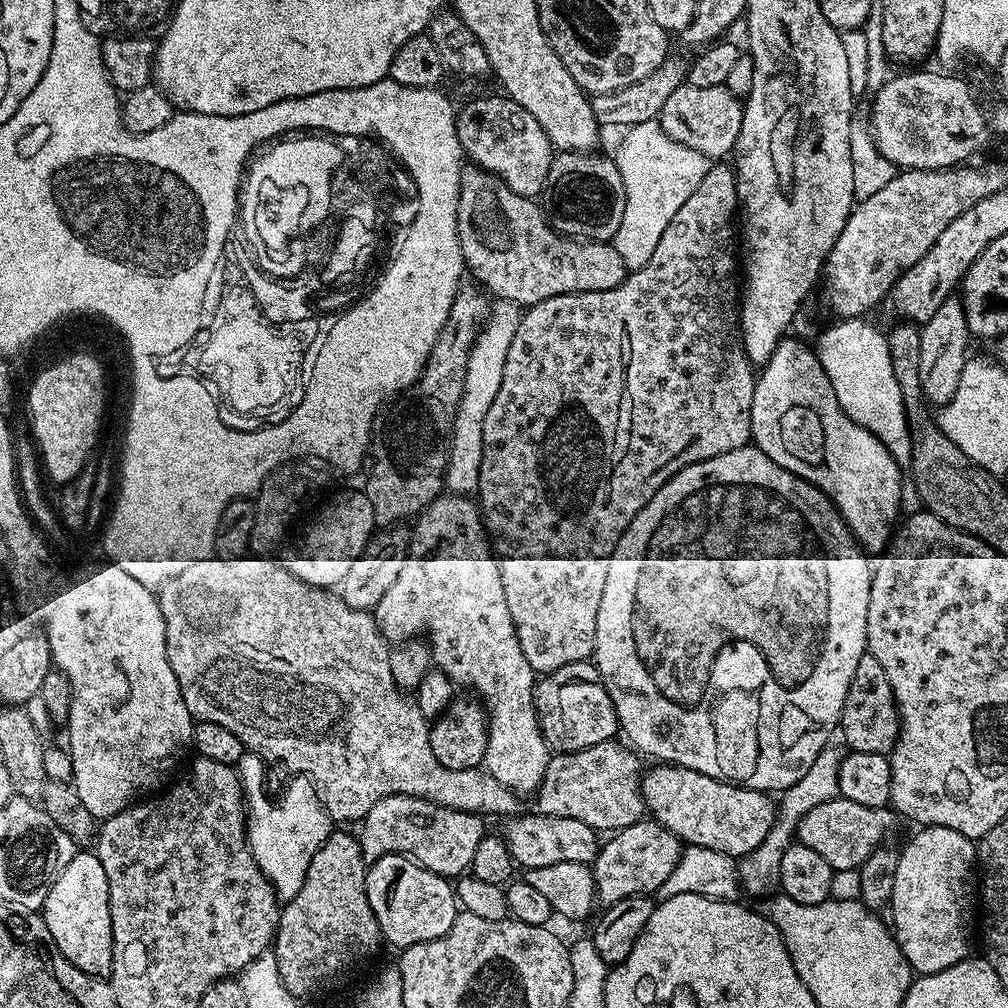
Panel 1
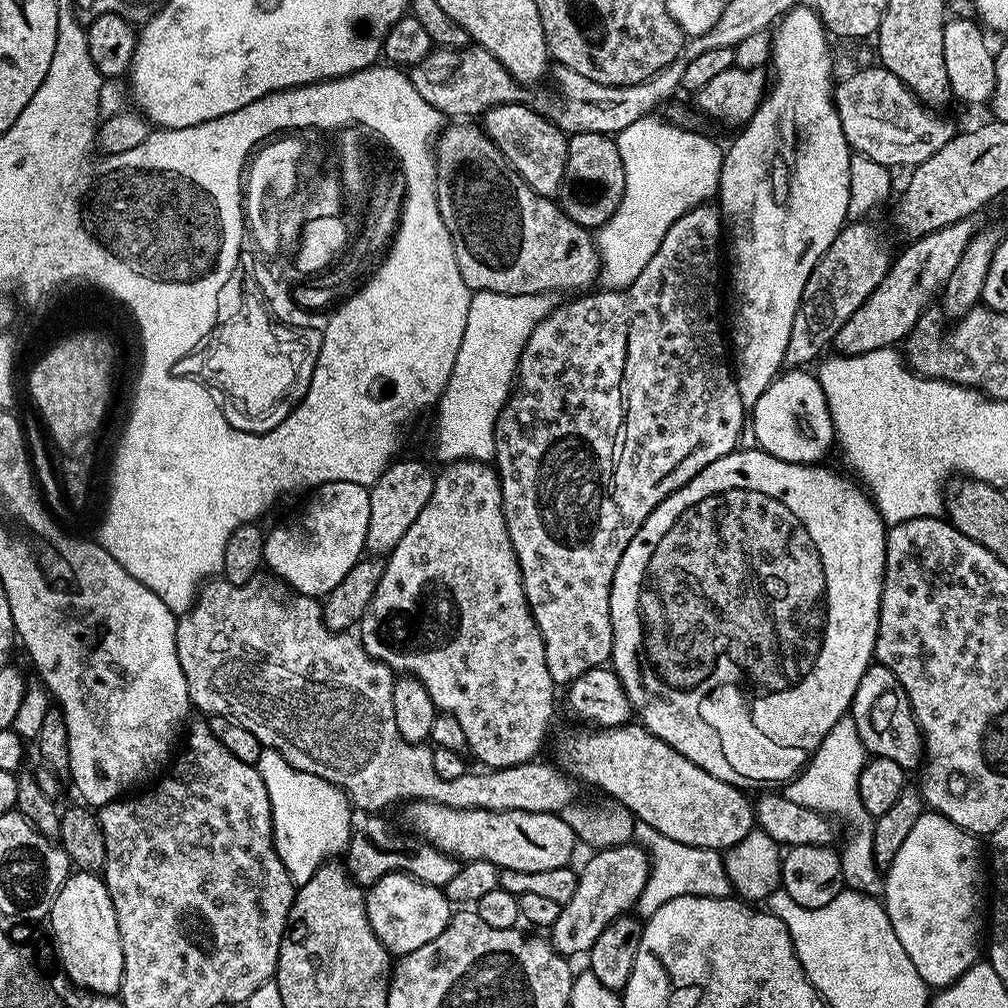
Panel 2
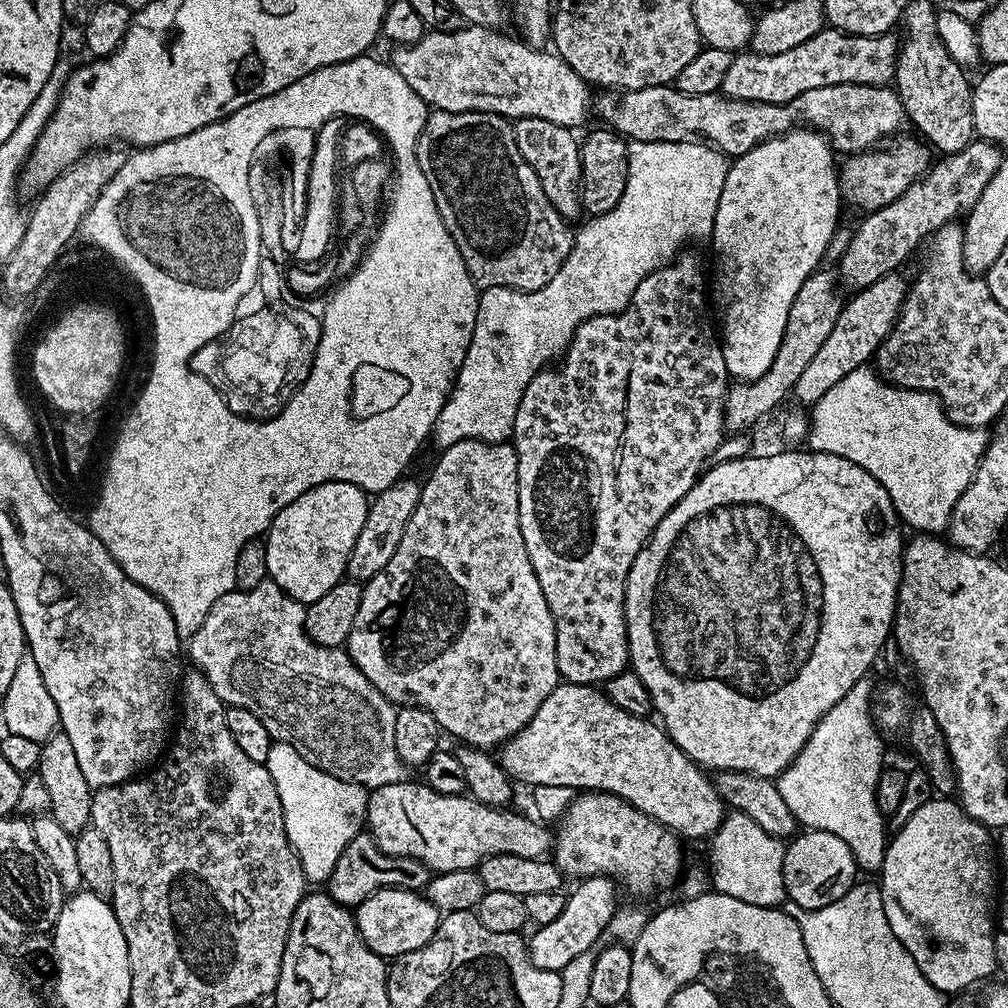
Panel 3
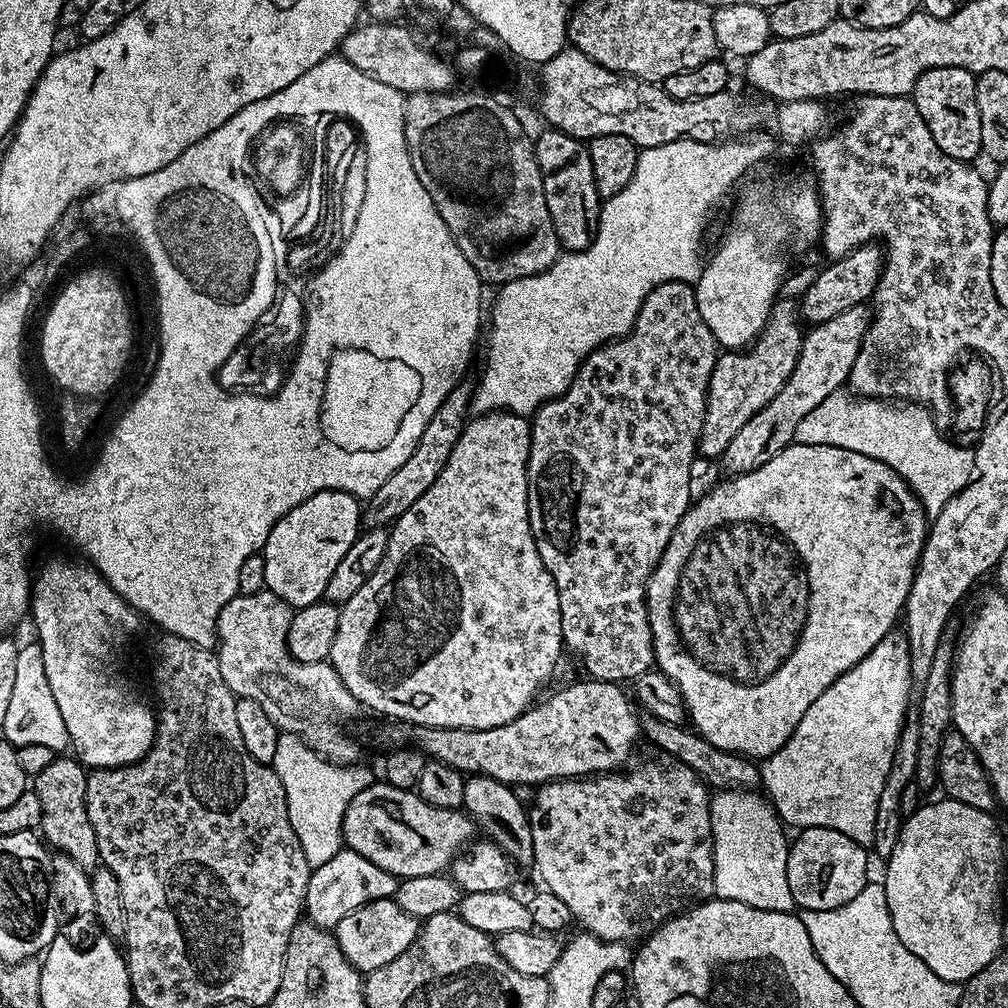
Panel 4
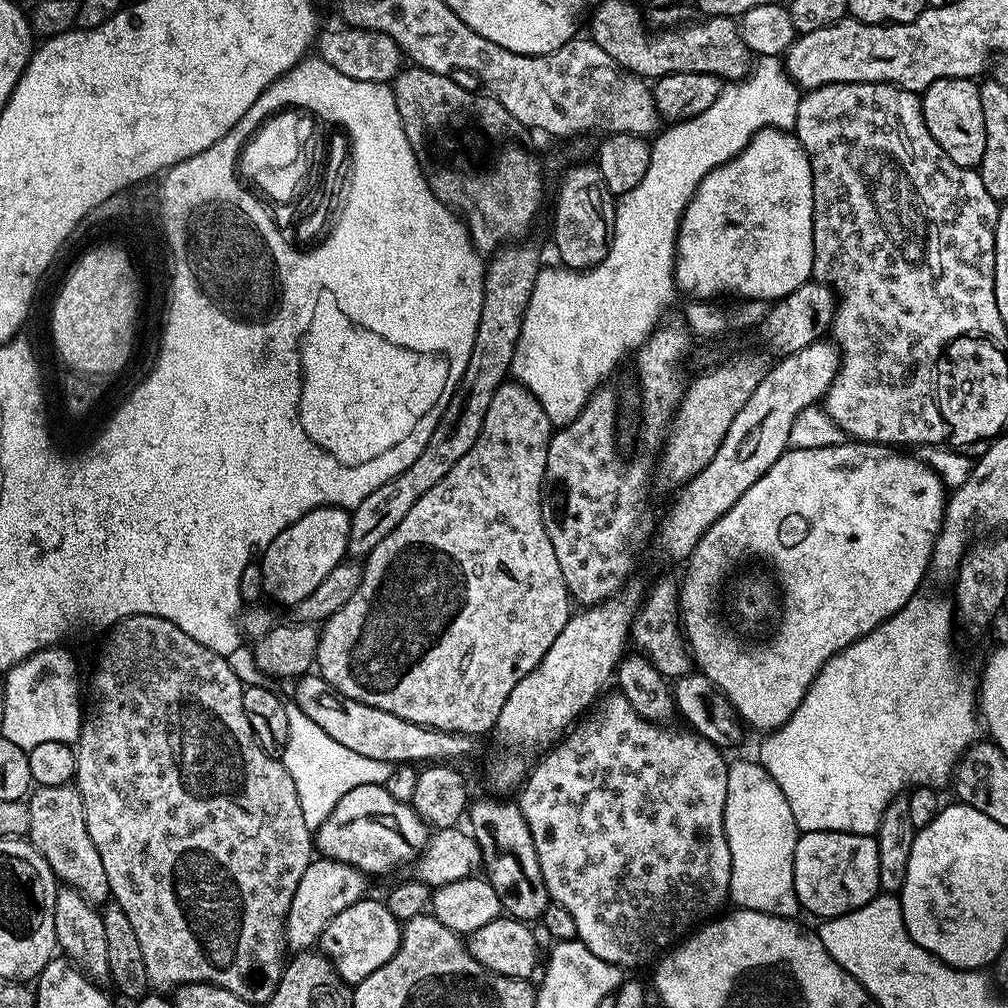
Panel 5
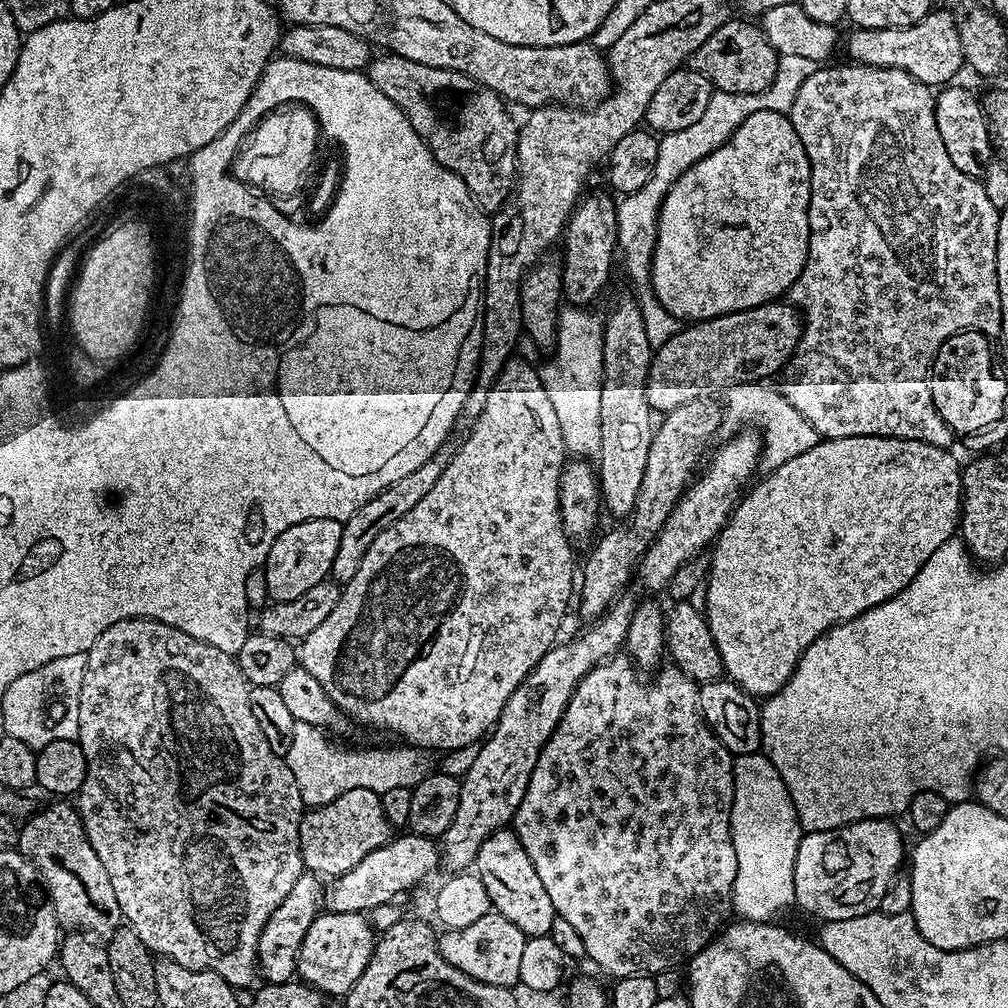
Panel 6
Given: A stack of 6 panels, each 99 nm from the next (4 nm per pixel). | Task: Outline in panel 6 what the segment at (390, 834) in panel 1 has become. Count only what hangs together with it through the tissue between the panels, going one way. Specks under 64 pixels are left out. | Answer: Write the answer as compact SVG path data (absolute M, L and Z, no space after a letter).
M304 871L298 878L294 890L282 898L282 906L266 918L266 926L258 938L256 963L263 979L270 984L286 984L296 976L296 963L302 946L302 938L306 938L306 930L310 930L310 922L319 916L324 903L324 888L321 877L315 872Z

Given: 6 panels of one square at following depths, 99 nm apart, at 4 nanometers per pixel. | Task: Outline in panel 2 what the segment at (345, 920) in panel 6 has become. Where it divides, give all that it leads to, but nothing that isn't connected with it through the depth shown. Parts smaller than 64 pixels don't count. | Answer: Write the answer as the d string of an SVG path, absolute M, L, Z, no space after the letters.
M391 872L383 876L377 884L371 885L366 892L366 910L374 934L382 942L382 946L386 946L396 958L418 950L418 946L426 946L426 942L434 942L434 938L438 938L442 930L446 930L449 920L454 915L454 905L446 898L443 888L418 882L404 872Z

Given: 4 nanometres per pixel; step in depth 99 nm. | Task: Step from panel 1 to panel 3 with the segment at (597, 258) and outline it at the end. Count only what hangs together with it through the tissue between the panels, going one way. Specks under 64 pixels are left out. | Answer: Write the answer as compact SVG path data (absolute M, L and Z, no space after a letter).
M429 111L424 129L416 140L416 164L477 289L542 290L542 286L562 270L562 262L566 262L572 249L573 229L568 229L571 228L569 221L554 210L550 198L546 198L546 190L542 190L538 182L538 174L534 174L522 158L516 129L508 117L493 112Z

